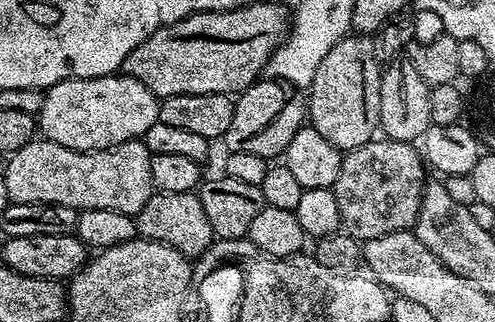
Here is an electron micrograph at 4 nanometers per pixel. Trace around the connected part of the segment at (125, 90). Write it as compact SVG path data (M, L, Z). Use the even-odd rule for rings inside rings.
M124 74L96 76L86 80L60 80L45 92L43 110L39 117L39 132L44 139L59 142L59 146L80 152L98 152L104 148L114 148L128 140L142 139L145 132L158 123L158 103L159 97L147 90L143 82Z

